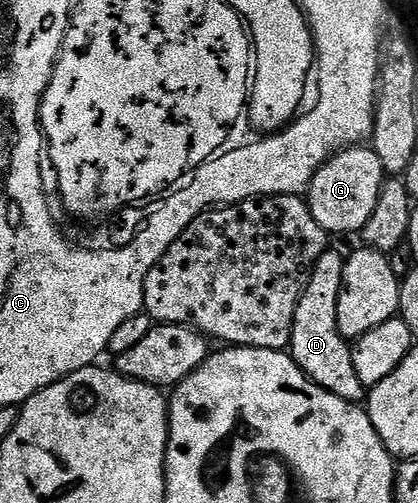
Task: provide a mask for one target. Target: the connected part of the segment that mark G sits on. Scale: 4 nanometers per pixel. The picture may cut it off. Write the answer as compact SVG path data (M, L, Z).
M363 144L352 146L332 155L317 171L305 191L305 201L317 224L321 224L321 228L327 231L328 235L358 235L365 228L365 224L369 224L373 208L377 208L384 181L385 173L377 152Z

